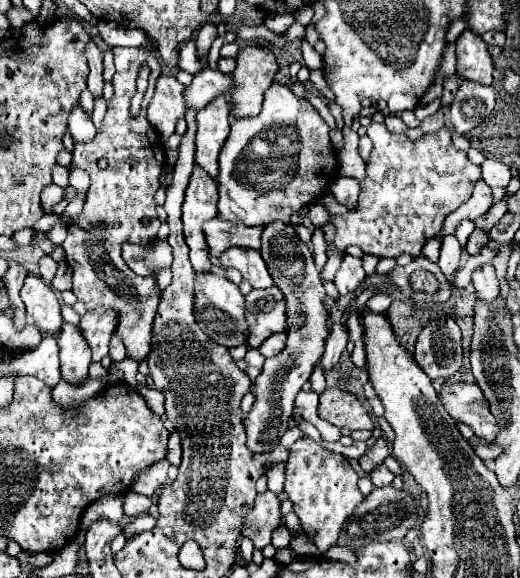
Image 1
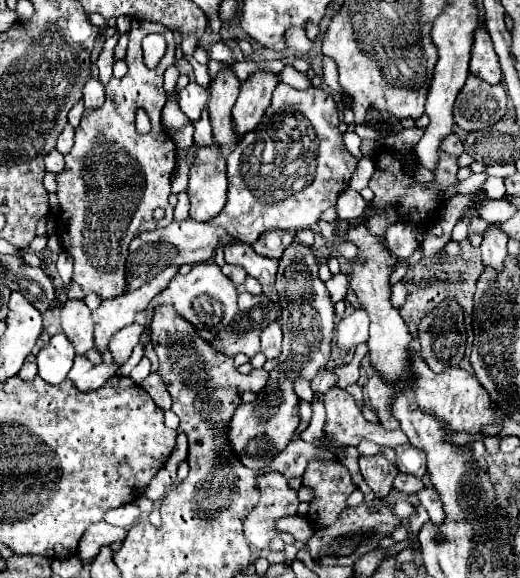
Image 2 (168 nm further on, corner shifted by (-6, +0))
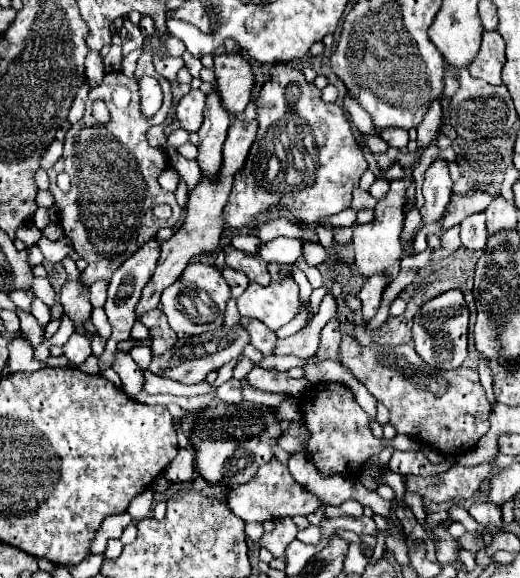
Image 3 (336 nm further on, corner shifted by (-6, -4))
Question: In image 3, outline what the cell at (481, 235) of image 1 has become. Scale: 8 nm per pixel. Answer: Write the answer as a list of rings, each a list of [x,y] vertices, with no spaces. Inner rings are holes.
[[[474,213],[460,223],[460,239],[468,249],[484,249],[488,231],[486,231],[486,215]]]

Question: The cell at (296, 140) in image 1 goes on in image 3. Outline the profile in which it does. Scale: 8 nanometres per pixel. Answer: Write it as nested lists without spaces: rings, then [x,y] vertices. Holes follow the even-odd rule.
[[[278,61],[270,69],[270,81],[262,85],[256,99],[258,135],[250,149],[244,169],[234,177],[234,187],[224,209],[224,225],[232,231],[248,231],[254,227],[260,213],[272,207],[288,209],[302,225],[316,225],[320,217],[334,215],[350,207],[352,191],[358,187],[362,173],[368,169],[358,139],[348,123],[346,111],[336,103],[324,103],[320,89],[304,79],[304,73],[286,61]]]

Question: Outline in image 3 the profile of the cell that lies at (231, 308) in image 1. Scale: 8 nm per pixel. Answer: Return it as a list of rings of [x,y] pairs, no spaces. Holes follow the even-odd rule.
[[[188,263],[178,281],[174,281],[170,287],[162,293],[162,311],[168,317],[170,327],[176,333],[202,333],[216,327],[222,327],[224,319],[224,307],[230,297],[230,289],[222,277],[222,273],[206,263]]]

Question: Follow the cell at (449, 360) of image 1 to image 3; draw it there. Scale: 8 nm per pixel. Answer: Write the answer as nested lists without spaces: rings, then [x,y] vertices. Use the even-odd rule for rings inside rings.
[[[460,289],[446,291],[430,301],[426,301],[412,321],[412,341],[416,353],[432,367],[438,369],[454,369],[460,367],[468,355],[468,305],[464,301],[464,293]],[[458,309],[458,311],[448,311]]]

